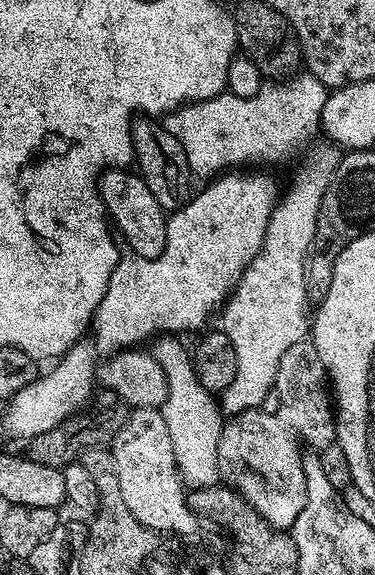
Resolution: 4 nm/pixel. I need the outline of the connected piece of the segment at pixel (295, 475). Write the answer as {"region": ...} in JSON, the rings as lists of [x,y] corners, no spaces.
{"region":[[[310,339],[293,343],[291,352],[281,355],[279,374],[275,380],[276,386],[287,385],[287,401],[280,403],[276,413],[266,413],[266,408],[260,407],[224,420],[220,446],[217,448],[220,478],[251,504],[276,531],[290,530],[297,515],[301,515],[301,507],[305,507],[305,485],[309,481],[309,473],[305,468],[305,457],[303,461],[303,453],[299,450],[299,440],[318,451],[332,444],[337,437],[333,393],[329,388],[327,368],[321,363],[321,355],[314,352],[315,345]]]}

